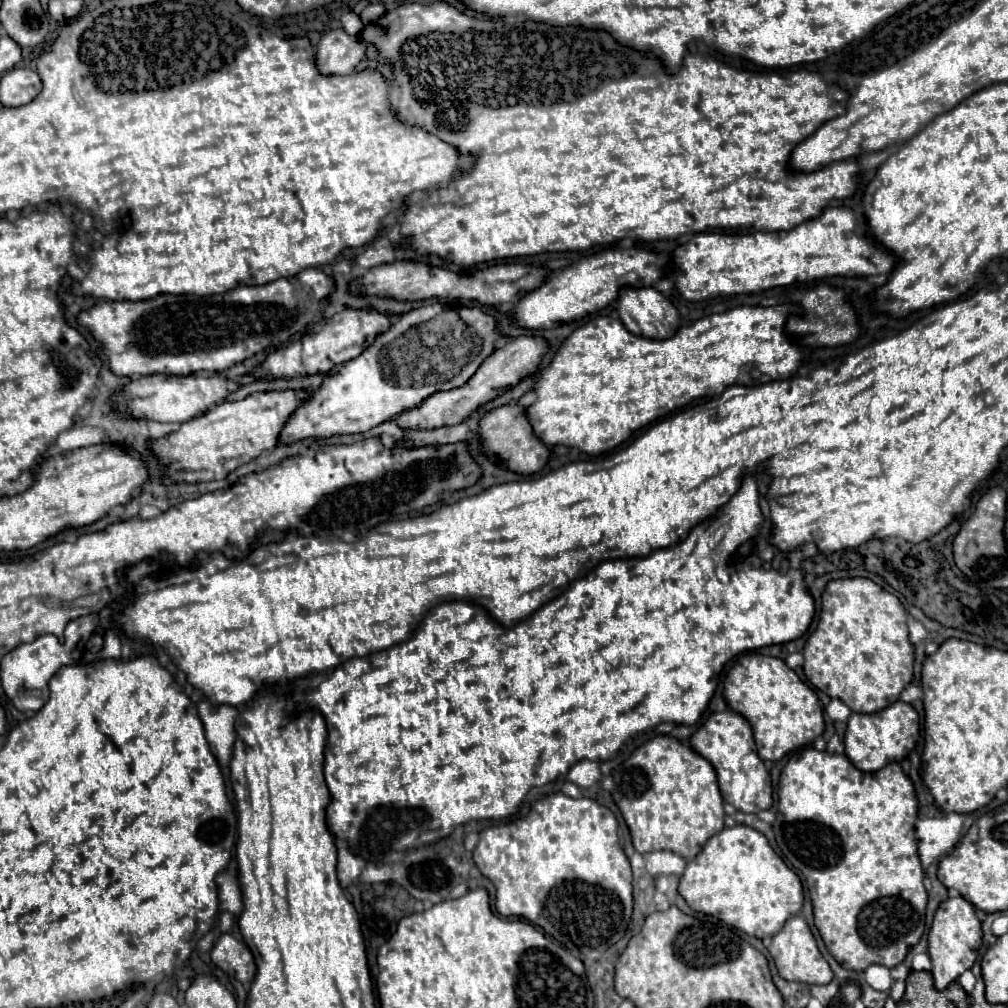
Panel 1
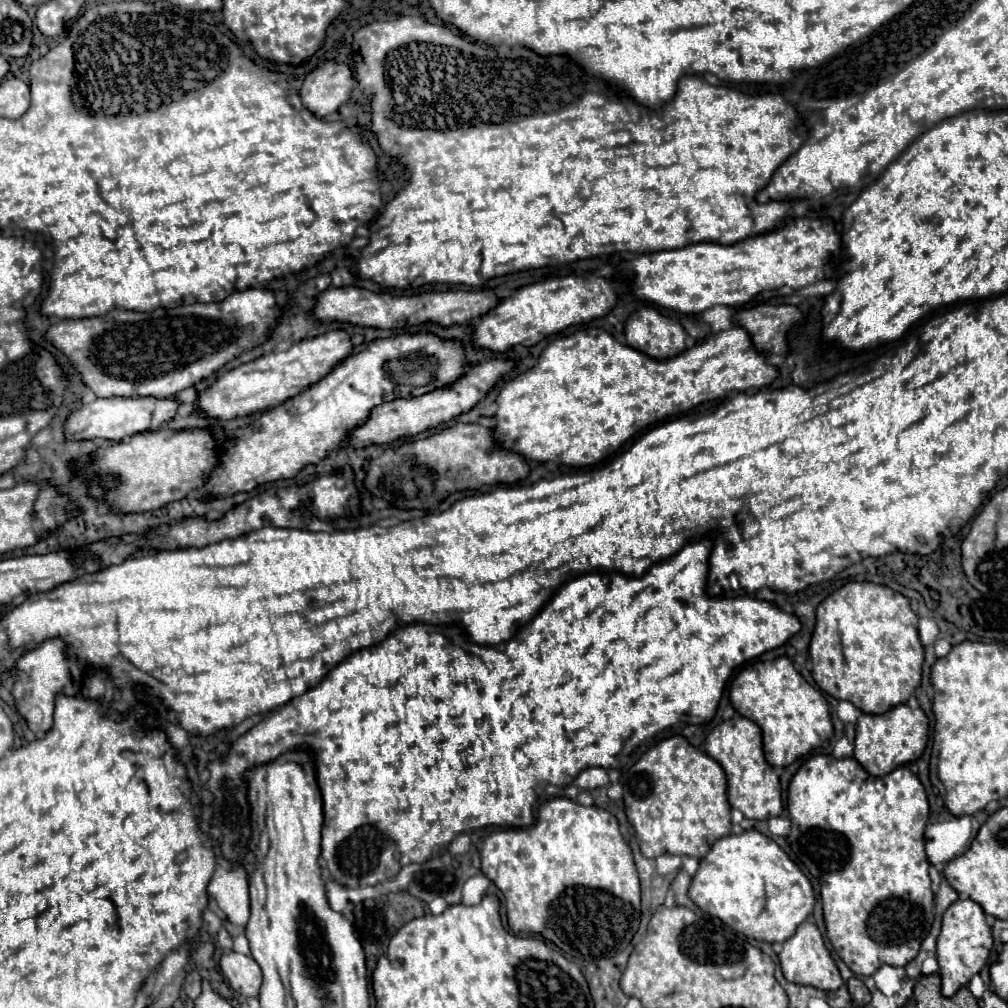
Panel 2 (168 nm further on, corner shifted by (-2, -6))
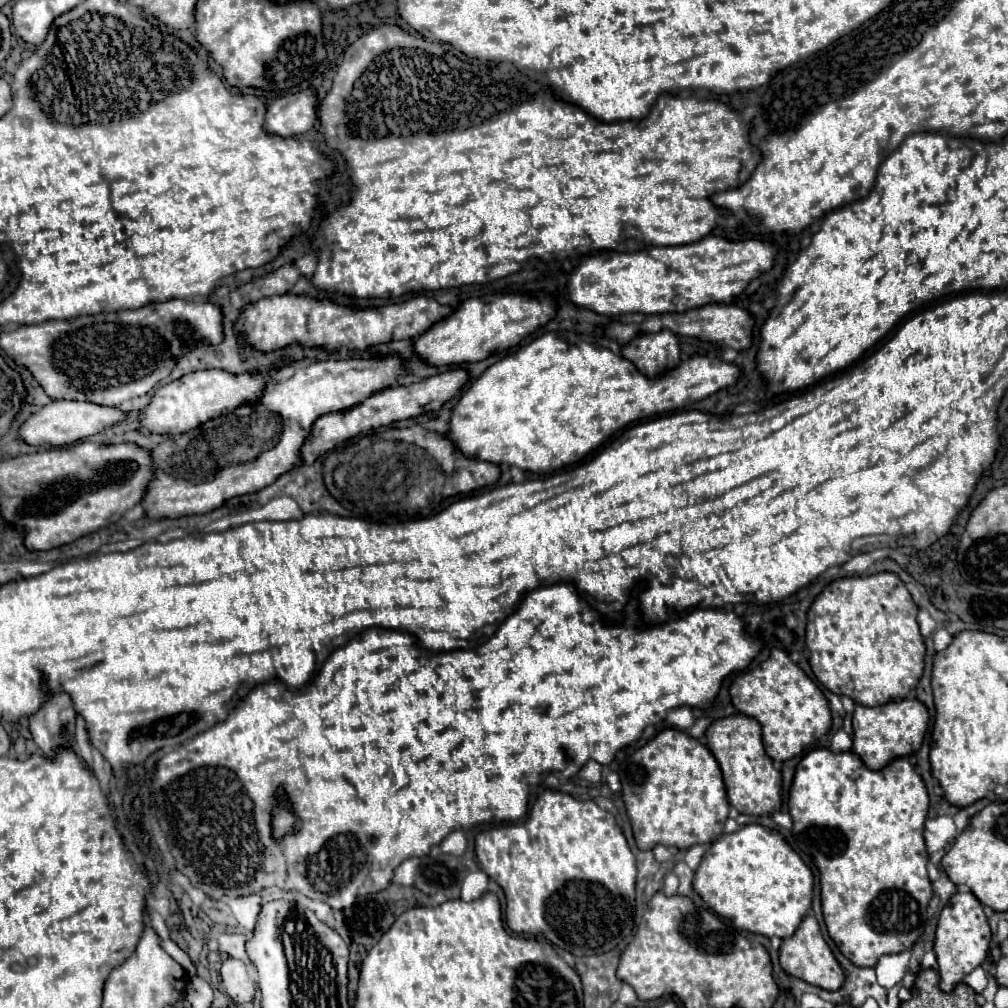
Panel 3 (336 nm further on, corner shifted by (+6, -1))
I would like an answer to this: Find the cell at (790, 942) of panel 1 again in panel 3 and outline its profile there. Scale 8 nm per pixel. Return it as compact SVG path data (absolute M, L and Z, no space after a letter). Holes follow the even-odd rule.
M808 914L800 922L798 930L790 938L782 940L780 966L784 968L784 972L788 972L788 974L812 984L812 986L824 988L824 990L838 990L844 984L844 972L842 972L840 964L836 962L836 958L832 956L832 950L828 948L826 940L822 938L820 926L812 914Z

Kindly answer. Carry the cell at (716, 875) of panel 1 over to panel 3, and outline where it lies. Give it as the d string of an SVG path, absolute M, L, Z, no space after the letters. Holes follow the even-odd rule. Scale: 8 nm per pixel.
M748 824L710 844L694 872L692 886L716 914L732 920L736 928L768 938L788 938L810 910L814 878L776 830Z

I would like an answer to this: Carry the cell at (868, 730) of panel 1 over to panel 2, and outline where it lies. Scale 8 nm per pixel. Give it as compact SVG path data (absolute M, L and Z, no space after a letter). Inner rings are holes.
M898 705L882 715L862 713L856 723L856 741L854 741L854 759L874 777L884 777L900 765L914 763L922 757L928 745L928 717L922 709L910 709L908 705Z

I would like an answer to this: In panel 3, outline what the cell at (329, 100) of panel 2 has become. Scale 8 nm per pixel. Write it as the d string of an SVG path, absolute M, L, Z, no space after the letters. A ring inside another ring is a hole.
M306 88L286 98L278 98L268 106L264 128L278 136L306 134L318 122L316 88Z

